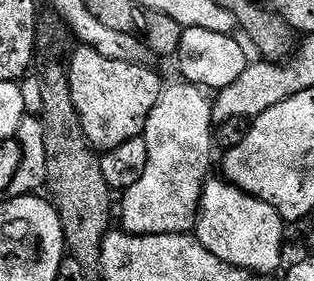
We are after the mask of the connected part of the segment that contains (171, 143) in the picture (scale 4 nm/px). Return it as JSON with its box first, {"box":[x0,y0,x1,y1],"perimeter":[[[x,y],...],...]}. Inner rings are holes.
{"box":[119,82,215,236],"perimeter":[[[180,82],[162,87],[159,102],[155,102],[155,110],[147,118],[147,126],[143,138],[147,142],[147,170],[143,170],[143,178],[135,182],[135,186],[124,189],[119,200],[120,227],[133,236],[150,236],[151,234],[192,233],[197,226],[197,217],[201,211],[201,191],[205,181],[210,179],[209,163],[215,153],[215,125],[213,123],[213,100],[196,84]]]}

